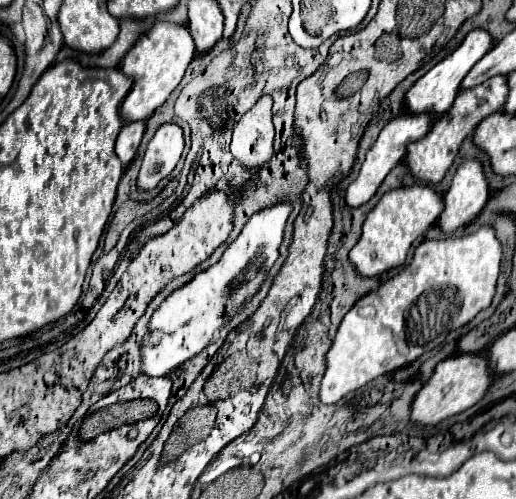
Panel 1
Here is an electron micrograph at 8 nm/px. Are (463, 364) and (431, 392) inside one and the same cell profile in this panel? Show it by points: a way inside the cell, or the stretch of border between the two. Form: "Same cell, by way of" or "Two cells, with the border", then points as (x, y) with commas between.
Same cell, by way of (449, 377)

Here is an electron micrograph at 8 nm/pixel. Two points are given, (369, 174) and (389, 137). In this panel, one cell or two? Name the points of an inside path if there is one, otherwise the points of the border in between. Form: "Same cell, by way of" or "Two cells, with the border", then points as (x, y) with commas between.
Same cell, by way of (382, 156)

